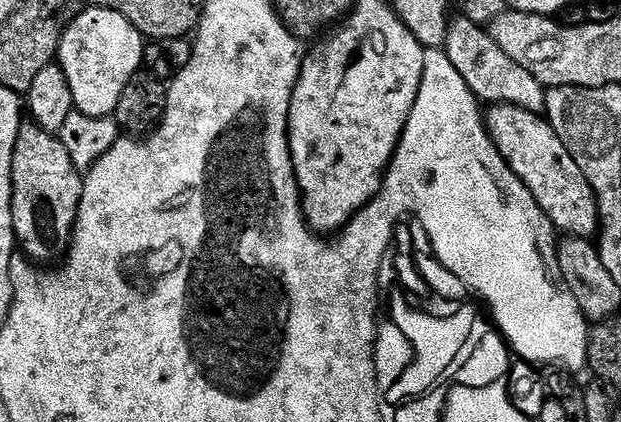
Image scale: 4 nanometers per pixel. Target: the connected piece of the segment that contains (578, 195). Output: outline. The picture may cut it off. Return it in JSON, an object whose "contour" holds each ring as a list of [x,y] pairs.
{"contour":[[[498,103],[487,111],[489,136],[507,161],[510,169],[527,185],[531,197],[547,213],[554,228],[562,236],[574,239],[593,239],[599,230],[599,209],[583,169],[575,165],[575,157],[567,153],[567,145],[559,141],[555,129],[544,114],[519,109],[515,105]]]}

